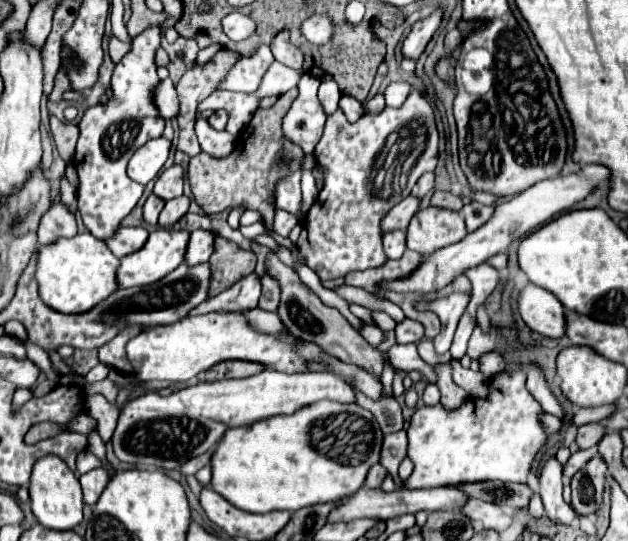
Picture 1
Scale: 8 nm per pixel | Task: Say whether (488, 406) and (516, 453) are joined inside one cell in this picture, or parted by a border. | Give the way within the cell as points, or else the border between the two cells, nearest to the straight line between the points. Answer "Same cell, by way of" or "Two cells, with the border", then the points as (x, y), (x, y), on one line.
Same cell, by way of (489, 434)

